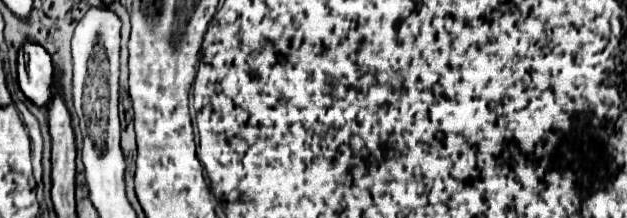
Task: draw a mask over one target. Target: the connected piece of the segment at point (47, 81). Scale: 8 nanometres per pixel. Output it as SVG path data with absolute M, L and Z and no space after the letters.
M23 42L17 52L17 76L23 94L45 108L53 96L53 64L47 50L37 42Z

